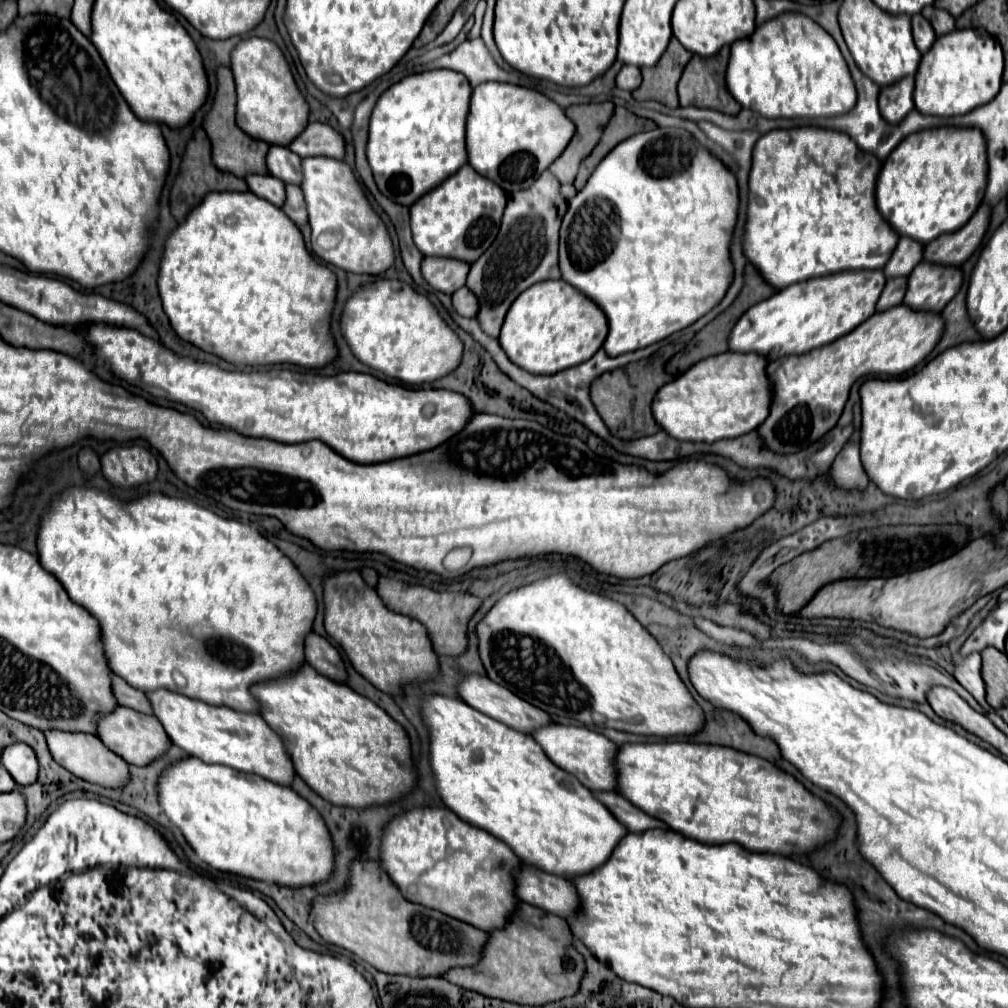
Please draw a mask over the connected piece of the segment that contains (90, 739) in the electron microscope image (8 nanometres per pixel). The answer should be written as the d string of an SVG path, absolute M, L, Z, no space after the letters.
M43 730L43 736L47 740L53 760L63 768L67 768L71 774L75 774L77 778L107 788L119 788L129 780L127 762L121 756L109 752L109 748L105 748L97 736L85 732L63 732L63 730Z

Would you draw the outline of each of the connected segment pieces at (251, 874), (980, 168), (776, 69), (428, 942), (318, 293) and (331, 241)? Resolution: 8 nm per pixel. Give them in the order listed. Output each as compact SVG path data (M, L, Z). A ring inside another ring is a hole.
M187 756L169 764L157 778L157 796L163 814L179 828L195 854L215 870L241 874L255 880L285 886L307 886L325 880L333 866L331 836L319 812L289 786L269 782L257 774L245 774L219 764L205 764Z
M943 126L943 128L921 130L907 136L907 140L903 140L883 162L875 188L877 210L899 236L907 236L921 244L929 244L941 234L959 230L973 216L973 212L979 208L983 200L985 184L987 184L985 140L983 134L977 132L977 128Z
M797 12L779 14L763 26L757 26L751 36L731 44L727 88L743 108L759 112L765 118L833 118L851 112L857 100L855 84L833 36L811 18Z
M351 860L347 888L327 896L317 896L311 908L311 924L325 942L357 954L377 970L387 974L409 974L409 976L441 976L445 970L455 966L475 966L479 960L481 946L489 936L487 932L471 924L465 924L443 912L405 900L401 892L393 886L393 882L387 876L383 876L383 870L375 860Z
M209 192L195 208L191 208L185 216L185 220L167 236L165 246L163 246L163 256L159 264L159 276L157 276L157 288L161 296L161 304L167 316L171 316L171 326L177 332L177 336L185 342L195 344L197 348L217 354L219 358L231 362L231 364L247 364L247 366L267 366L267 364L297 364L303 368L319 368L331 362L337 354L335 342L329 332L329 314L335 302L335 288L337 288L337 278L335 274L313 262L311 254L305 248L303 236L299 228L269 200L263 200L255 196L253 192ZM227 218L235 218L235 226L227 226Z
M327 156L303 158L301 164L303 180L299 188L303 190L307 206L313 252L321 260L345 272L355 274L385 272L393 264L393 242L379 216L371 210L351 168L345 162Z

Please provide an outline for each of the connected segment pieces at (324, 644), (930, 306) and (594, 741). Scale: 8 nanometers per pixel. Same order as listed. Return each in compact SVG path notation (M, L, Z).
M309 632L305 638L305 660L319 674L323 674L335 682L347 680L347 672L345 672L339 652L323 636L319 636L315 632Z
M921 262L907 280L903 304L919 312L941 312L961 288L963 276L959 268L933 266Z
M549 722L545 726L535 728L531 732L531 736L543 748L543 752L547 754L547 758L553 764L557 764L561 770L573 774L585 788L589 788L589 790L615 790L615 770L611 766L613 766L613 756L615 756L617 746L611 740L607 740L603 734L597 734L597 732L589 730L587 726L565 726L565 724Z

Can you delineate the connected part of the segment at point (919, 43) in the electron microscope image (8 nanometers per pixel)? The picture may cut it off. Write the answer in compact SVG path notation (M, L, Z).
M913 16L911 18L911 24L913 24L913 38L915 38L915 46L919 48L919 52L927 52L927 48L931 48L931 44L935 42L935 32L931 28L931 24L921 16Z

